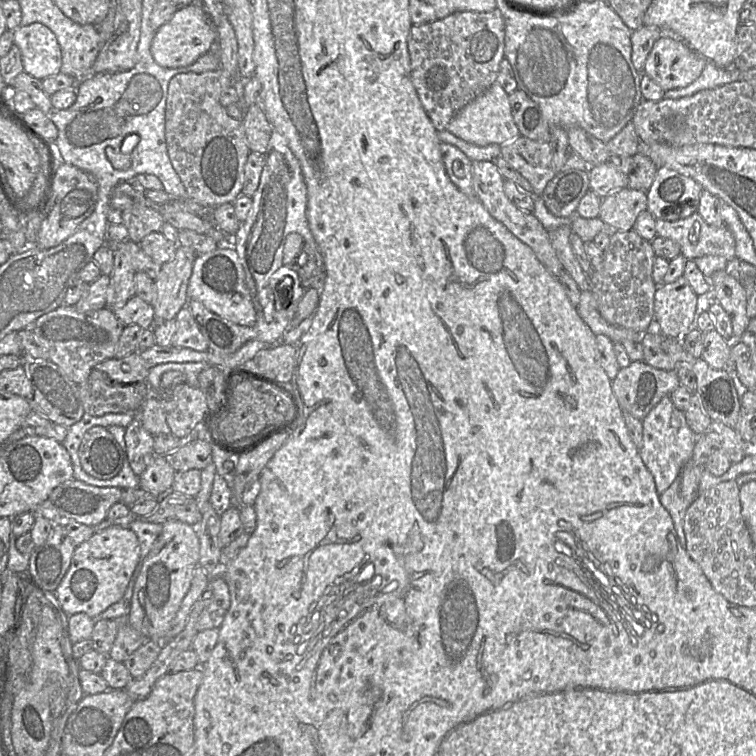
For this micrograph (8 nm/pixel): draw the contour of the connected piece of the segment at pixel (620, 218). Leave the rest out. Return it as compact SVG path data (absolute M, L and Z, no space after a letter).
M626 187L602 198L599 218L617 231L628 231L633 228L638 215L645 210L647 210L647 192Z

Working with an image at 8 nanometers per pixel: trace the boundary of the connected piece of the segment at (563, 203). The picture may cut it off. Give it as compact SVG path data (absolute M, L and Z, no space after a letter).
M561 170L547 183L540 197L547 209L558 217L573 217L581 198L589 191L589 170Z

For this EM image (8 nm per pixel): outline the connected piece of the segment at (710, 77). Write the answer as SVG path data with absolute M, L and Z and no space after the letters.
M708 63L700 77L694 82L683 88L666 91L663 99L688 97L702 90L717 88L724 84L739 80L741 73L742 71L737 70L733 66L727 69L722 69L713 63Z

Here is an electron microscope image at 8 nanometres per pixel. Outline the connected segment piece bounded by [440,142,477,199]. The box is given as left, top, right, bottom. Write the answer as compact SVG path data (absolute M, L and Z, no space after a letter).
M440 142L440 151L447 175L453 184L472 199L477 199L472 180L472 163L456 146Z

